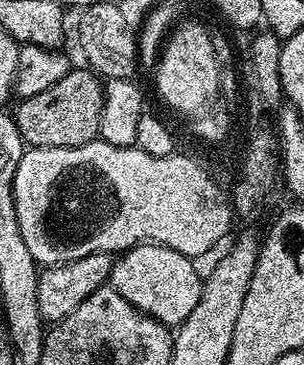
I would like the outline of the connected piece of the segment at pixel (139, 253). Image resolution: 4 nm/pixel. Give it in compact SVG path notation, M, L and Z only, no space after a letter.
M138 244L124 251L114 261L108 285L112 286L123 300L135 304L145 314L170 328L177 328L199 303L202 275L197 275L194 259L175 252L166 246Z

